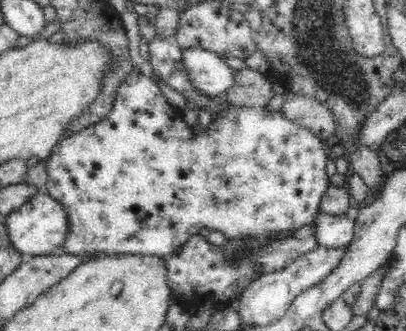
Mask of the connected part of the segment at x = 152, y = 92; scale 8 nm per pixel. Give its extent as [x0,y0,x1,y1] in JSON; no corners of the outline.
[46,67,334,257]

